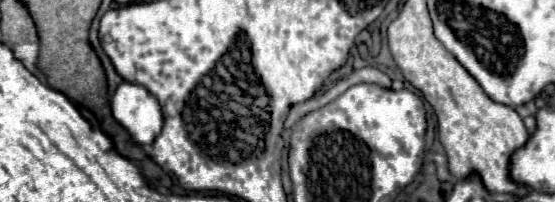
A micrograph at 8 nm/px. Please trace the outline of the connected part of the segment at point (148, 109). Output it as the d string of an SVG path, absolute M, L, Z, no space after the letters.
M121 82L111 100L111 110L115 120L125 126L137 144L151 144L161 132L161 104L145 90L145 86Z

